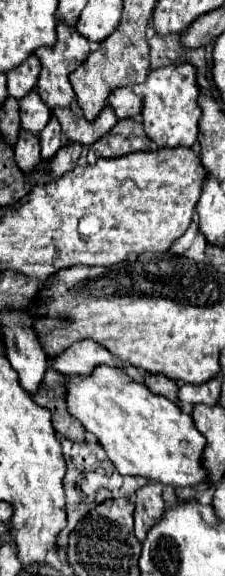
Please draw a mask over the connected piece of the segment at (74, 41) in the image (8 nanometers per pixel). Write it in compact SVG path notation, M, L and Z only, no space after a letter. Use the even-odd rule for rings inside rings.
M59 23L57 25L57 41L53 47L39 47L35 51L35 55L39 57L43 69L41 69L41 75L39 75L39 83L37 83L37 89L39 89L39 95L43 97L43 101L49 105L49 109L55 109L55 107L69 107L75 99L75 91L71 87L71 81L69 81L69 75L71 71L75 71L83 61L85 57L91 53L91 47L89 47L89 41L87 37L83 37L75 25L67 25L67 23Z

